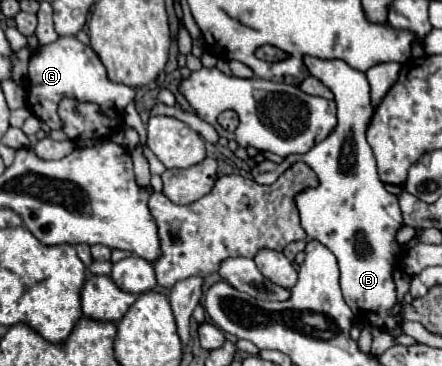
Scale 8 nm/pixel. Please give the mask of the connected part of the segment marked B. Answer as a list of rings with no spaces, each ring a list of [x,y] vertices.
[[[307,55],[305,65],[313,77],[323,81],[333,91],[337,103],[337,127],[327,139],[303,155],[289,155],[281,165],[273,161],[259,163],[251,171],[253,179],[261,185],[273,185],[295,161],[305,161],[319,175],[319,187],[307,187],[295,195],[295,203],[301,213],[301,227],[309,237],[305,237],[305,241],[289,243],[283,253],[289,261],[293,261],[309,241],[317,239],[323,243],[339,261],[341,291],[355,317],[379,329],[395,329],[401,325],[401,319],[389,311],[397,299],[391,269],[395,253],[401,249],[401,245],[397,245],[393,239],[397,229],[403,225],[403,219],[397,197],[385,191],[385,185],[377,175],[375,155],[365,141],[365,131],[373,115],[367,77],[339,59],[323,61]]]

